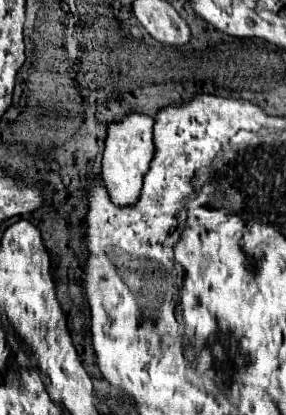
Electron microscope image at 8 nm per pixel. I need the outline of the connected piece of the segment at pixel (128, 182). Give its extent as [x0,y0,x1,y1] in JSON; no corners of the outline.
[102,112,154,206]

